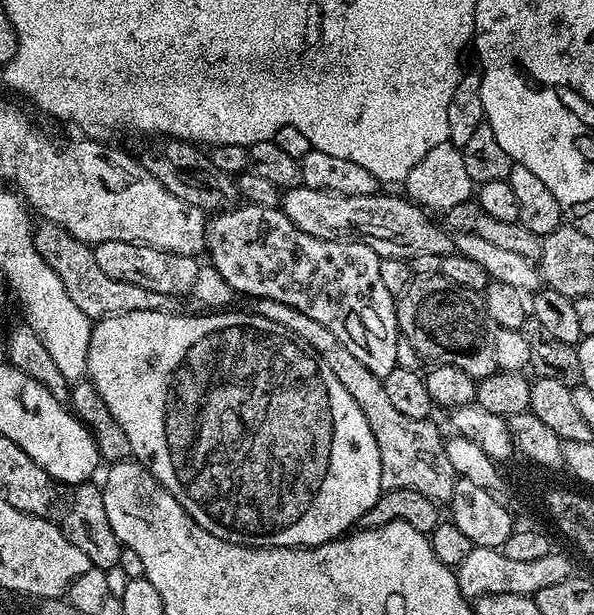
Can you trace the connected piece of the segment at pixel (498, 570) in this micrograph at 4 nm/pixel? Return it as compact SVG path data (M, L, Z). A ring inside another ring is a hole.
M474 548L462 564L457 565L456 575L460 590L468 598L477 598L488 594L520 594L533 597L535 592L544 590L544 586L556 586L556 582L571 579L574 564L565 551L551 550L542 558L532 562L516 562L504 556L496 548Z

